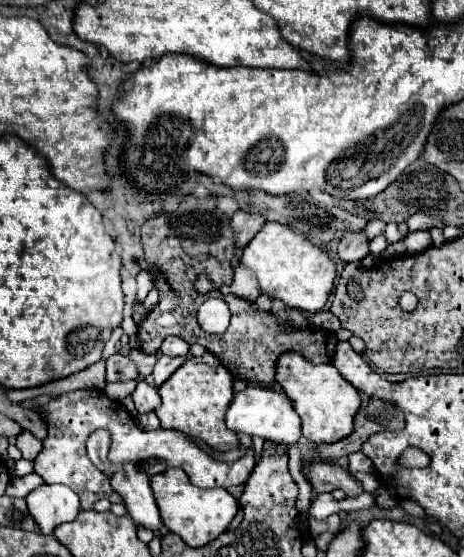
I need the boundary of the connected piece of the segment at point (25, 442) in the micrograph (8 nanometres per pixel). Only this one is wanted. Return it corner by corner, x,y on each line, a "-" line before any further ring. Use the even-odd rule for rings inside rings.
23,431
23,433
17,437
17,449
23,453
23,459
33,461
33,457
37,457
37,453
43,449
43,445
41,445
41,441
39,441
33,433

